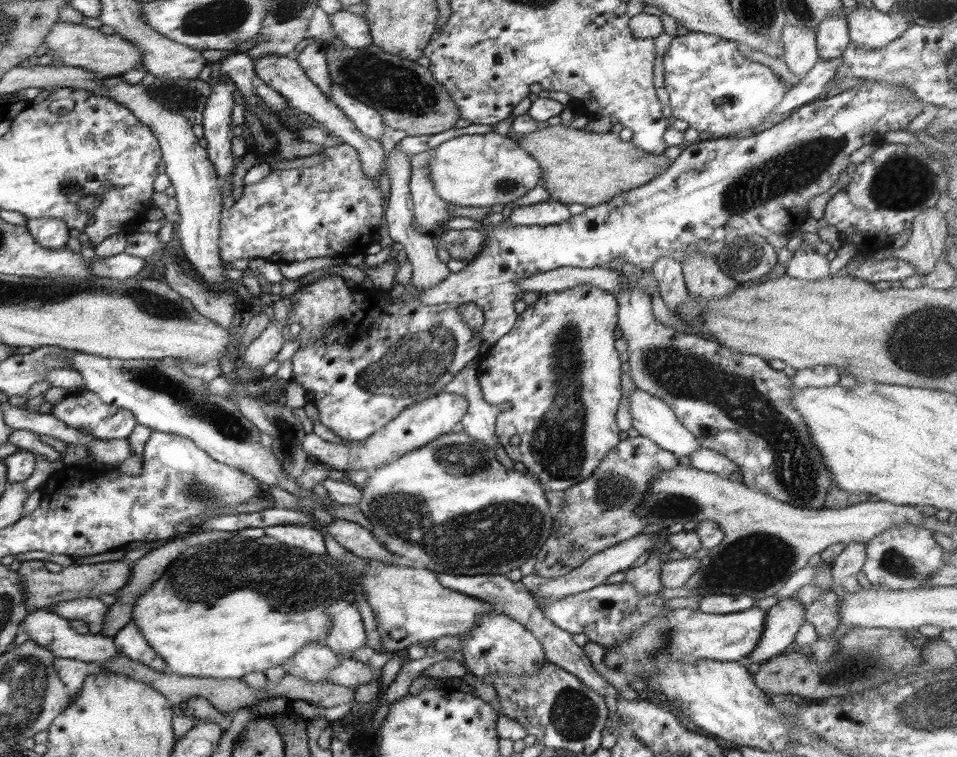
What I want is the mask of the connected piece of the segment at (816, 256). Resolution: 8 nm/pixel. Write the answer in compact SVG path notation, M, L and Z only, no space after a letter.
M816 250L812 253L794 251L794 255L787 263L785 274L797 279L820 280L828 278L830 274L830 260L828 255L821 255Z

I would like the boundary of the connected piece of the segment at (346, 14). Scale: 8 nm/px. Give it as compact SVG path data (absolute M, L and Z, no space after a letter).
M340 8L339 11L329 16L336 37L346 46L360 50L372 43L367 20L359 14Z

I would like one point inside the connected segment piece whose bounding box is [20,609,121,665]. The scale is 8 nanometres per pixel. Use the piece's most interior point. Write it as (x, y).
(50, 630)

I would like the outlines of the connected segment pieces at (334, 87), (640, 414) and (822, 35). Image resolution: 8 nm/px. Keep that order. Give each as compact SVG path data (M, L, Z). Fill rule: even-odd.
M337 82L331 84L330 100L348 116L353 125L368 138L380 140L387 124L384 124L383 116L380 116L375 108L366 106L363 102L350 96L348 91Z
M638 388L623 396L626 396L626 400L628 400L628 408L630 408L630 414L632 414L632 426L639 432L640 436L649 438L659 448L668 450L668 453L674 454L678 458L682 456L690 457L690 454L694 451L703 448L700 446L698 438L682 426L682 422L678 420L672 412L672 408L666 402Z
M830 15L824 18L815 30L815 40L820 60L842 57L851 44L847 17Z

